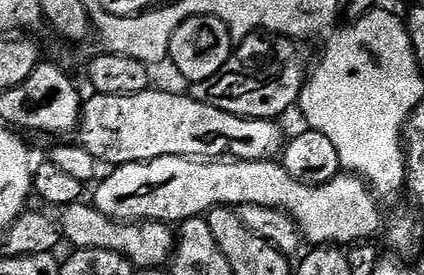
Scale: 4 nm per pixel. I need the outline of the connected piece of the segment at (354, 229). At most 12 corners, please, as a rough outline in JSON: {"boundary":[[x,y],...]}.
{"boundary":[[161,156],[116,166],[93,205],[182,224],[215,206],[284,210],[312,247],[374,239],[380,199],[279,160]]}

